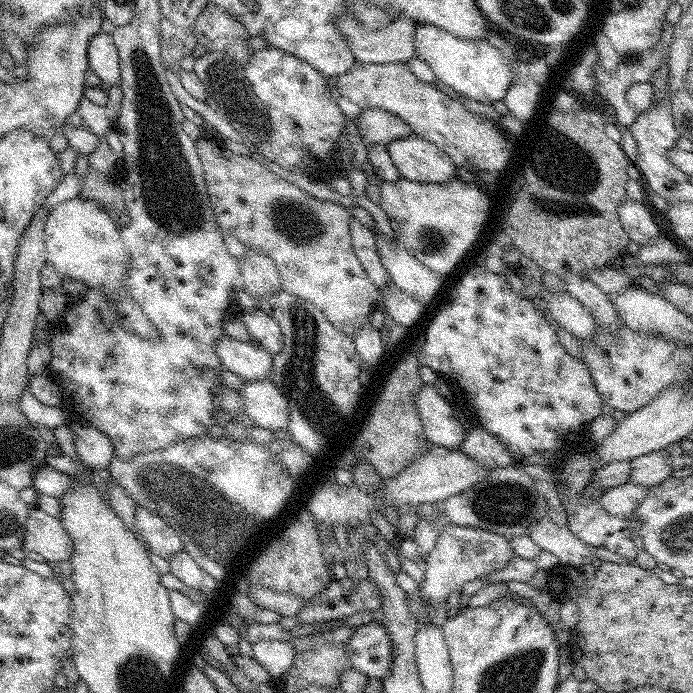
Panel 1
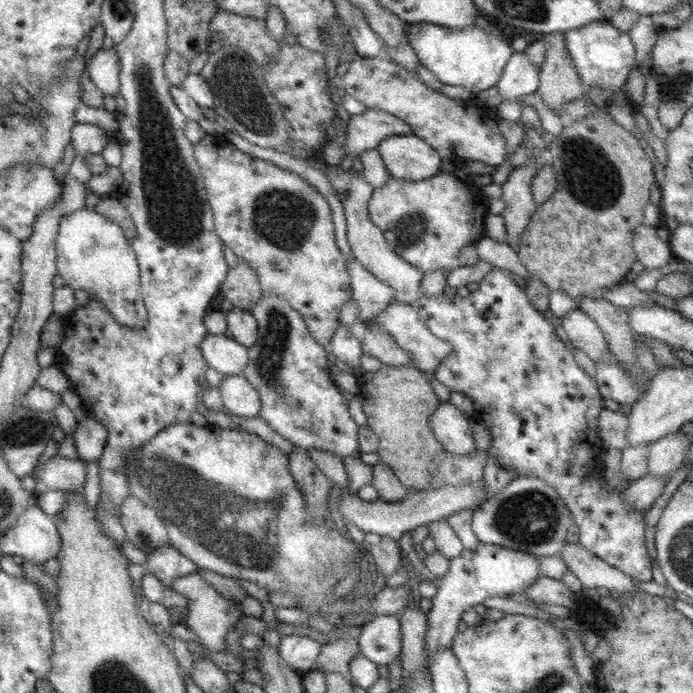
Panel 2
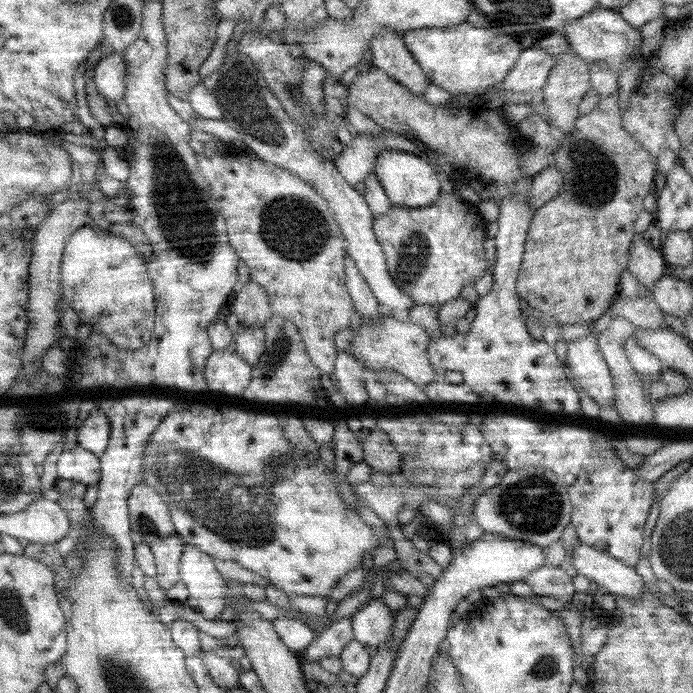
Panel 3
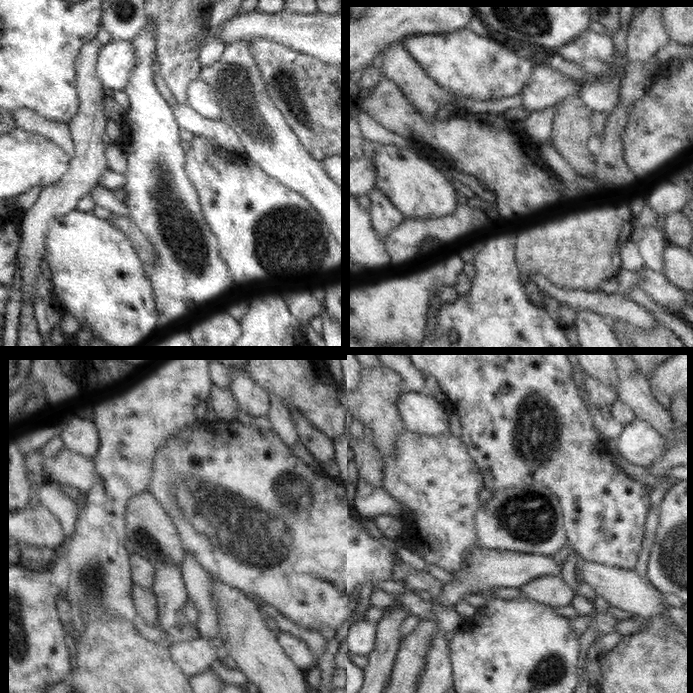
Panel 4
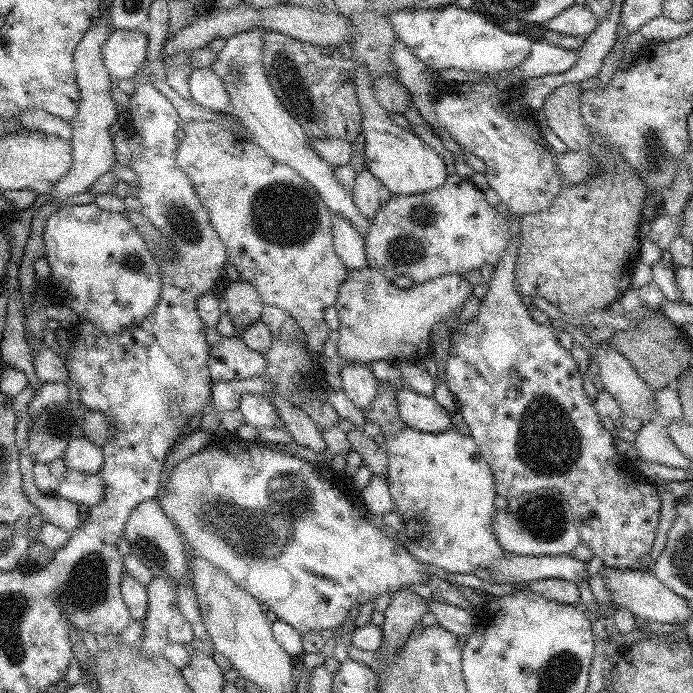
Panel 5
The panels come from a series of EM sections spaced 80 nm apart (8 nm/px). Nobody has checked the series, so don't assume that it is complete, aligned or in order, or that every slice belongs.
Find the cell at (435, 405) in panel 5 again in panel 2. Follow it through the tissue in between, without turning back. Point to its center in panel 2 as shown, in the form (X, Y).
(450, 426)

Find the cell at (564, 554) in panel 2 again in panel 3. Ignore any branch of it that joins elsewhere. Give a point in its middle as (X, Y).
(615, 577)

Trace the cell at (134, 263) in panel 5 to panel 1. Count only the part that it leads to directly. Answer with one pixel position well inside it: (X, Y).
(80, 240)

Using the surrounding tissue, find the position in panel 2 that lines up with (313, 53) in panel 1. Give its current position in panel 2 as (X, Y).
(323, 46)

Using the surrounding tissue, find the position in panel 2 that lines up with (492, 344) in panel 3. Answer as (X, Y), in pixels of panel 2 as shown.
(494, 315)

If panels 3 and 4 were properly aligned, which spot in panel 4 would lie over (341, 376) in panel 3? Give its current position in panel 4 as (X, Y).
(326, 328)

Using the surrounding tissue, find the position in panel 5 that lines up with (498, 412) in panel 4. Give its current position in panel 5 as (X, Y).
(509, 415)

